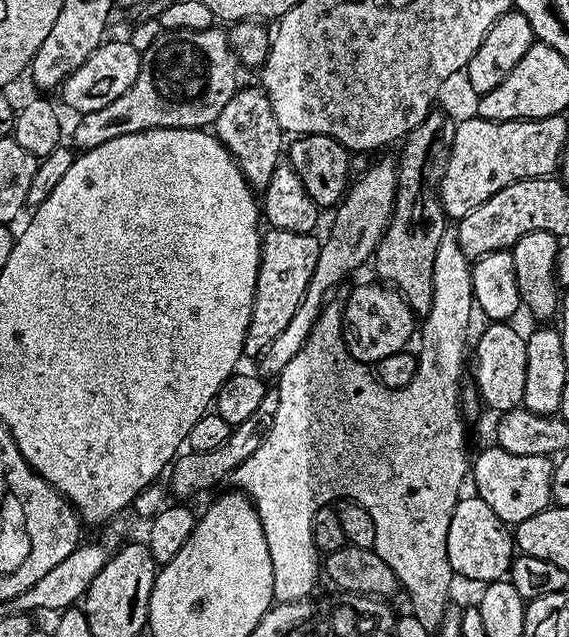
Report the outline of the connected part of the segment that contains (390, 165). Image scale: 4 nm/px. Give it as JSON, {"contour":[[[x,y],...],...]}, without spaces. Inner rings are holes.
{"contour":[[[394,156],[379,157],[363,174],[350,182],[342,201],[334,210],[335,222],[331,225],[331,234],[322,238],[317,255],[317,267],[313,271],[313,279],[309,279],[309,287],[305,287],[305,299],[301,299],[301,307],[297,307],[292,322],[281,331],[273,343],[260,354],[258,372],[265,377],[277,377],[285,369],[286,364],[301,351],[313,324],[321,315],[327,292],[334,285],[339,285],[354,269],[370,262],[375,255],[375,248],[387,229],[391,212],[395,206],[397,191],[397,161]]]}

